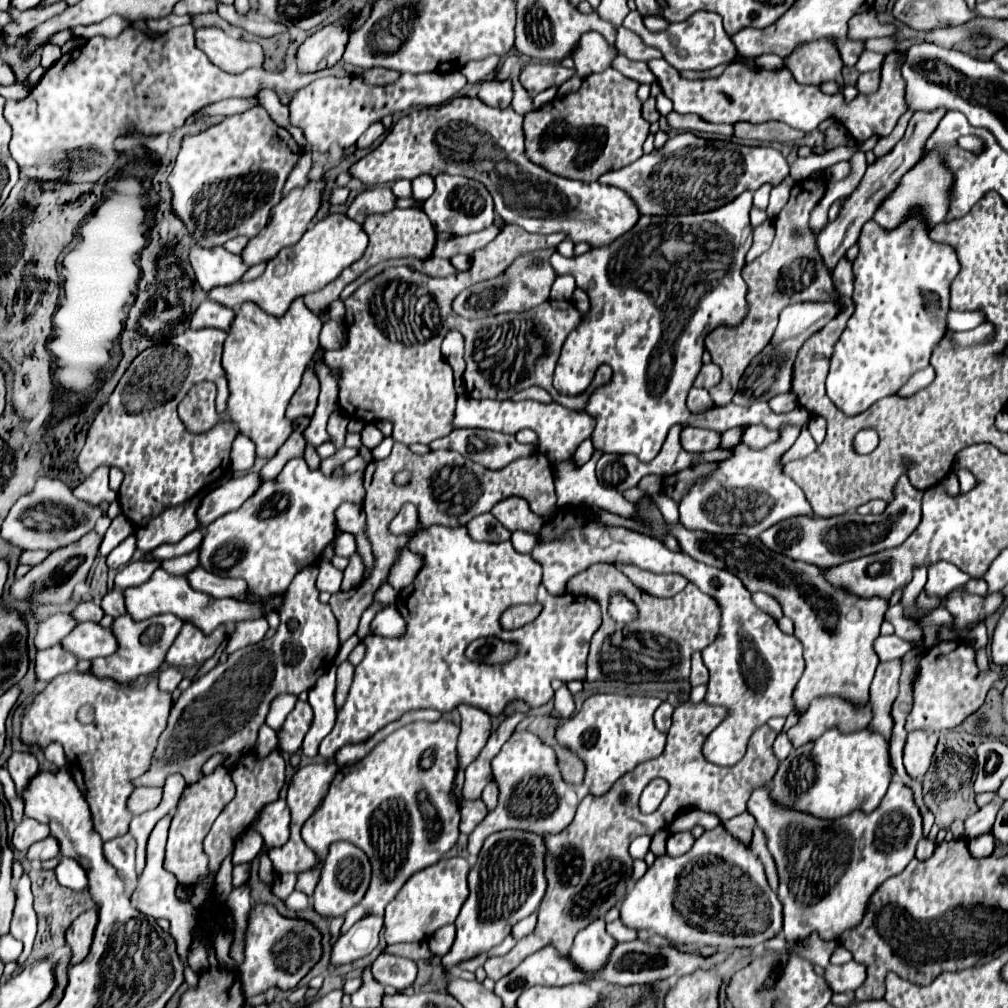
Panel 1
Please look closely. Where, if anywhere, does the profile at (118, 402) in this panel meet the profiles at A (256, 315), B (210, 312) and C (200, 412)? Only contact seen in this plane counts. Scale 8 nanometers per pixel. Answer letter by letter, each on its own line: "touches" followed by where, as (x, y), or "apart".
A: touches (225, 373)
B: touches (208, 327)
C: touches (183, 398)

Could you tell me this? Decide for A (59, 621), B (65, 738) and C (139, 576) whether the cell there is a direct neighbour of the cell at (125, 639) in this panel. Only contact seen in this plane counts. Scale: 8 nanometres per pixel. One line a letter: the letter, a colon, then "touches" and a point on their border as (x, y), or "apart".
A: apart
B: touches (117, 681)
C: apart

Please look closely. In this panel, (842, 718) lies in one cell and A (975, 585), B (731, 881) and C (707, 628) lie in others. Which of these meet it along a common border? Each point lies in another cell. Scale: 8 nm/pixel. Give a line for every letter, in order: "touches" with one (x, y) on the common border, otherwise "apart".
A: apart
B: apart
C: apart

